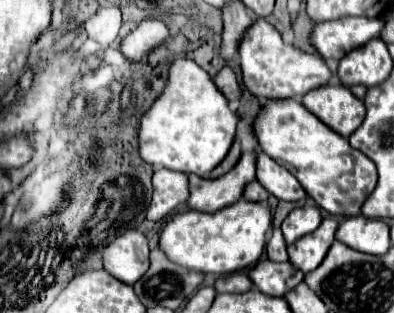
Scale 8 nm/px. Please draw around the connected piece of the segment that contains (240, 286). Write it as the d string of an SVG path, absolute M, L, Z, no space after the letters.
M232 273L232 275L224 275L214 283L218 293L246 293L250 291L254 285L250 281L250 277L246 273Z

